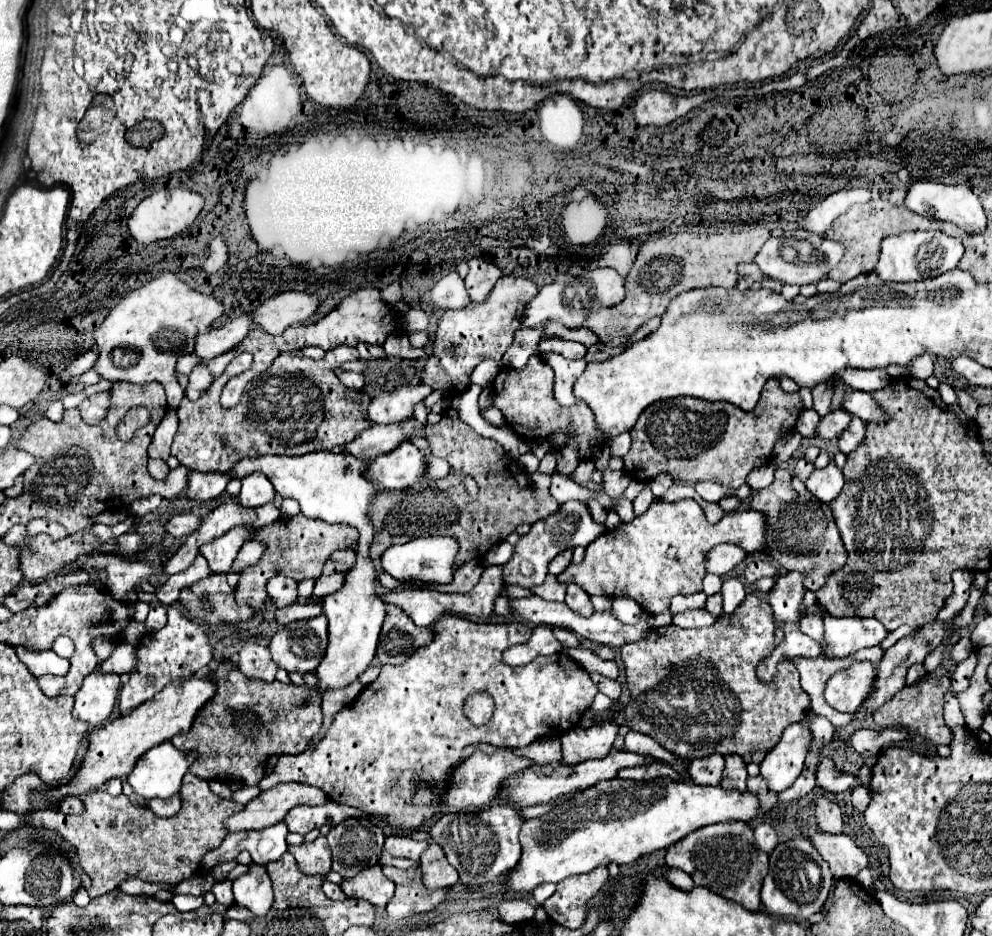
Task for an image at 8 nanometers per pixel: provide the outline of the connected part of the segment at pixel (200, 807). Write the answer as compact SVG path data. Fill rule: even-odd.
M185 774L183 788L181 788L181 802L183 802L183 806L175 816L159 818L149 808L143 808L143 806L131 802L125 794L113 798L105 790L97 790L97 792L91 792L85 796L85 812L83 814L67 816L59 810L51 810L51 808L33 810L27 814L27 826L55 832L55 834L63 836L69 846L75 848L81 868L91 876L89 896L95 898L95 896L101 896L101 894L107 894L107 892L119 888L119 884L125 882L127 878L141 878L145 882L171 882L171 884L179 884L181 880L191 878L193 874L199 872L201 856L207 854L209 850L219 848L223 838L227 836L223 820L233 816L237 810L243 810L243 806L237 804L235 800L225 800L225 798L219 798L217 794L213 794L209 784L201 778L197 778L195 774Z

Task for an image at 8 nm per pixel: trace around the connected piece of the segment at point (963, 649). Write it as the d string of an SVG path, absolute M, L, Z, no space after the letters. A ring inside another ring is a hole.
M961 638L961 640L951 648L951 660L953 660L955 664L959 664L959 662L963 662L971 652L973 652L971 640L969 640L969 638Z

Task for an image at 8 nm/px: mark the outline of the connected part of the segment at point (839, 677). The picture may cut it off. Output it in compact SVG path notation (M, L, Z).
M855 662L851 668L837 672L829 678L825 700L837 712L857 712L875 682L875 664Z

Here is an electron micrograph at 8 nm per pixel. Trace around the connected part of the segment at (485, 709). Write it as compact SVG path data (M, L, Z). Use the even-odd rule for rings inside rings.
M471 694L471 698L467 698L465 702L465 716L475 724L487 724L487 720L491 718L491 710L493 710L493 698L489 694Z

